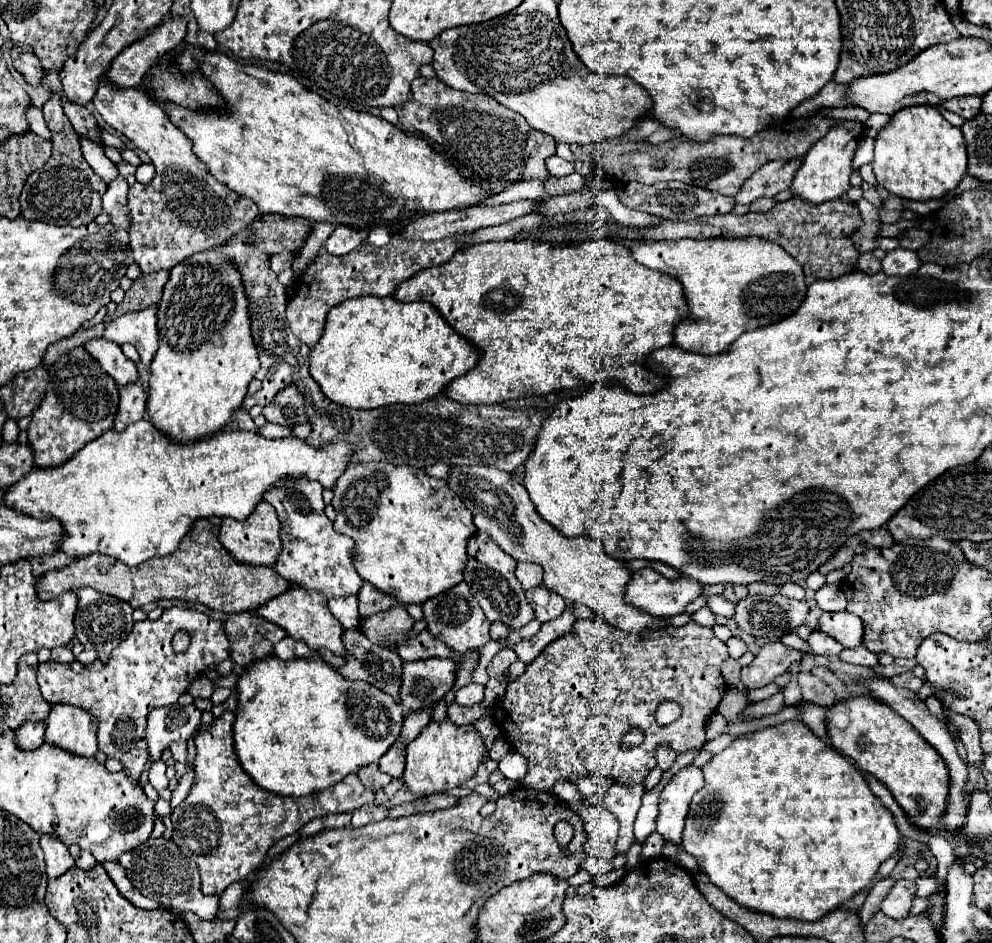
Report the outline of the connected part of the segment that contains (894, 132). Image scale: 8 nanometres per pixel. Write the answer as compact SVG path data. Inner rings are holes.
M932 105L904 107L892 115L890 125L876 135L874 175L878 185L896 197L912 201L942 199L954 191L966 175L966 141L958 127L950 125Z

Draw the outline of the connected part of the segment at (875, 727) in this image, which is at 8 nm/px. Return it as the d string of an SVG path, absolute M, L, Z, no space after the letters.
M860 695L834 703L826 711L826 725L832 745L842 755L852 757L860 771L882 781L914 825L928 831L938 827L948 799L950 775L946 775L946 763L942 763L938 751L934 751L918 731L914 731L912 723L874 697Z

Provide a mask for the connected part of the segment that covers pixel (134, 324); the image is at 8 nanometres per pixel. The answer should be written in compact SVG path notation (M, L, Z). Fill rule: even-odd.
M150 305L144 307L142 311L130 311L126 315L120 315L106 323L102 337L118 345L132 343L138 349L142 363L148 367L158 349L156 313L158 313L158 305Z

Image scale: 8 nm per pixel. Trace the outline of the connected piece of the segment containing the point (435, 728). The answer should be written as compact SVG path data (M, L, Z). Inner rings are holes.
M430 721L430 725L406 747L406 769L404 783L416 797L426 797L432 793L446 793L468 779L472 779L484 757L484 741L474 731L474 727L458 727L450 721Z

